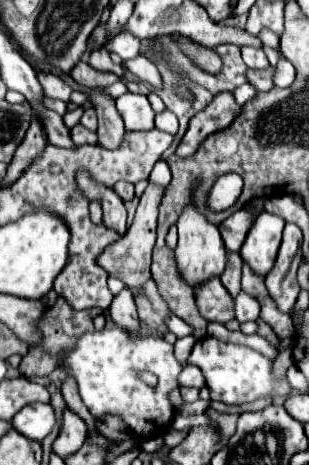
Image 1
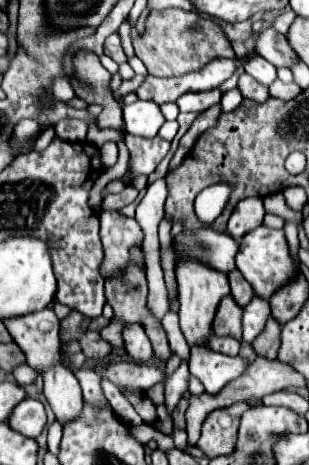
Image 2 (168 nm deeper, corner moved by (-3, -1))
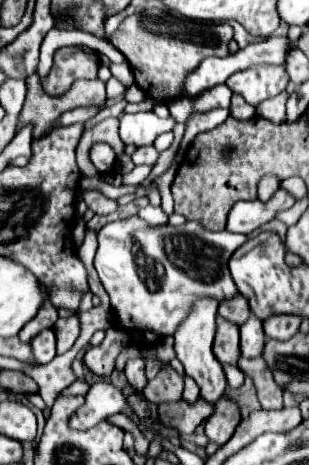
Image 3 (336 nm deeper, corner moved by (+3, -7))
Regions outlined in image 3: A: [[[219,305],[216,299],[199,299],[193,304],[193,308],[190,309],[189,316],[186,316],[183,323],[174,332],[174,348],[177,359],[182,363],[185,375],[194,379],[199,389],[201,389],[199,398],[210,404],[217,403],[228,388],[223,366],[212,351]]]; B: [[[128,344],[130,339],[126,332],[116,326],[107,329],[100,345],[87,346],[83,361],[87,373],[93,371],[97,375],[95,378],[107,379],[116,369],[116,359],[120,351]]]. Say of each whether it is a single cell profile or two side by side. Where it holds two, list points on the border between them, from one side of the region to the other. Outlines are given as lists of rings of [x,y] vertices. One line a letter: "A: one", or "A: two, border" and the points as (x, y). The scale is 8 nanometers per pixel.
A: one
B: one

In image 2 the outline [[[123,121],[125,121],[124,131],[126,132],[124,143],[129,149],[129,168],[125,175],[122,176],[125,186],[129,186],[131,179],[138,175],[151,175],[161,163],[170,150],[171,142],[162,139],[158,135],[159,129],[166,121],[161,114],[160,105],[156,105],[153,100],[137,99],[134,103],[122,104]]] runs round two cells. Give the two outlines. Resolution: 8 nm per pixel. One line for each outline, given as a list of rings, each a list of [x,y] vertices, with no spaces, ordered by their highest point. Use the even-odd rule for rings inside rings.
[[[137,99],[134,103],[122,104],[124,131],[139,137],[151,138],[158,135],[166,121],[161,114],[160,105],[153,100]]]
[[[126,133],[124,143],[129,149],[129,168],[122,176],[125,186],[138,175],[151,175],[170,150],[171,142],[162,139],[160,135],[146,138]]]

